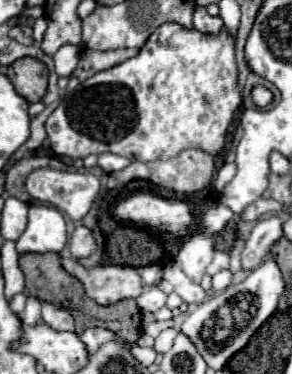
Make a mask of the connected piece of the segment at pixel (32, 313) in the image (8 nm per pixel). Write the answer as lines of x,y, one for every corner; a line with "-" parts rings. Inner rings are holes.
28,297
26,309
24,309
24,313
22,313
22,321
24,321
26,325
34,327
34,325
40,323
40,319
42,319
42,317
40,317
40,301
34,299
34,297

